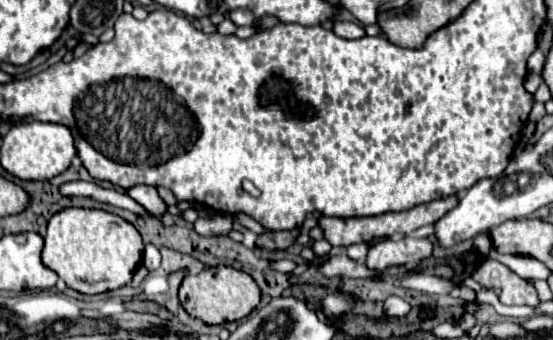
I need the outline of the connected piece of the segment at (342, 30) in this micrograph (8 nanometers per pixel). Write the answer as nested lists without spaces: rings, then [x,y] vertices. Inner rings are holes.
[[[335,21],[335,29],[333,29],[339,37],[345,39],[361,39],[365,37],[365,29],[359,23],[351,23],[351,21]]]

